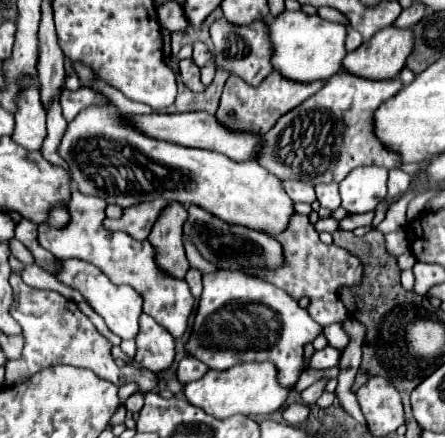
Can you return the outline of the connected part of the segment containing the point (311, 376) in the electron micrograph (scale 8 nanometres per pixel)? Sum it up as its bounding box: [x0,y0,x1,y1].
[295,369,323,393]

